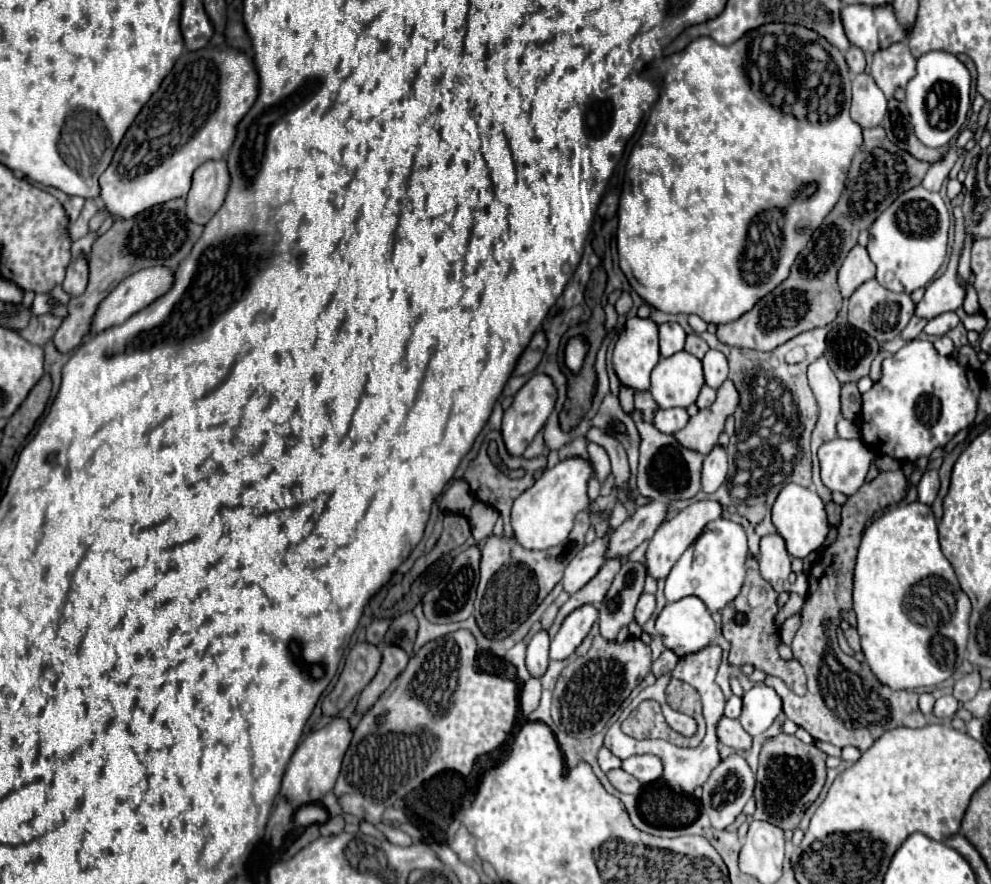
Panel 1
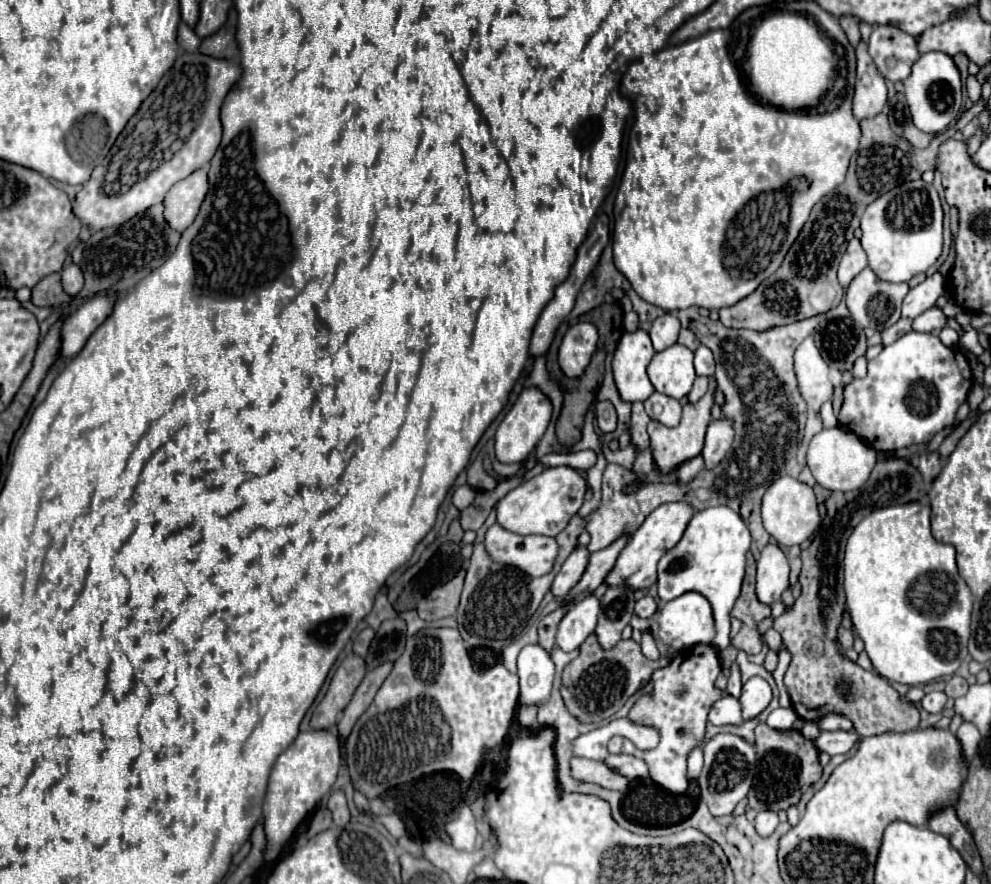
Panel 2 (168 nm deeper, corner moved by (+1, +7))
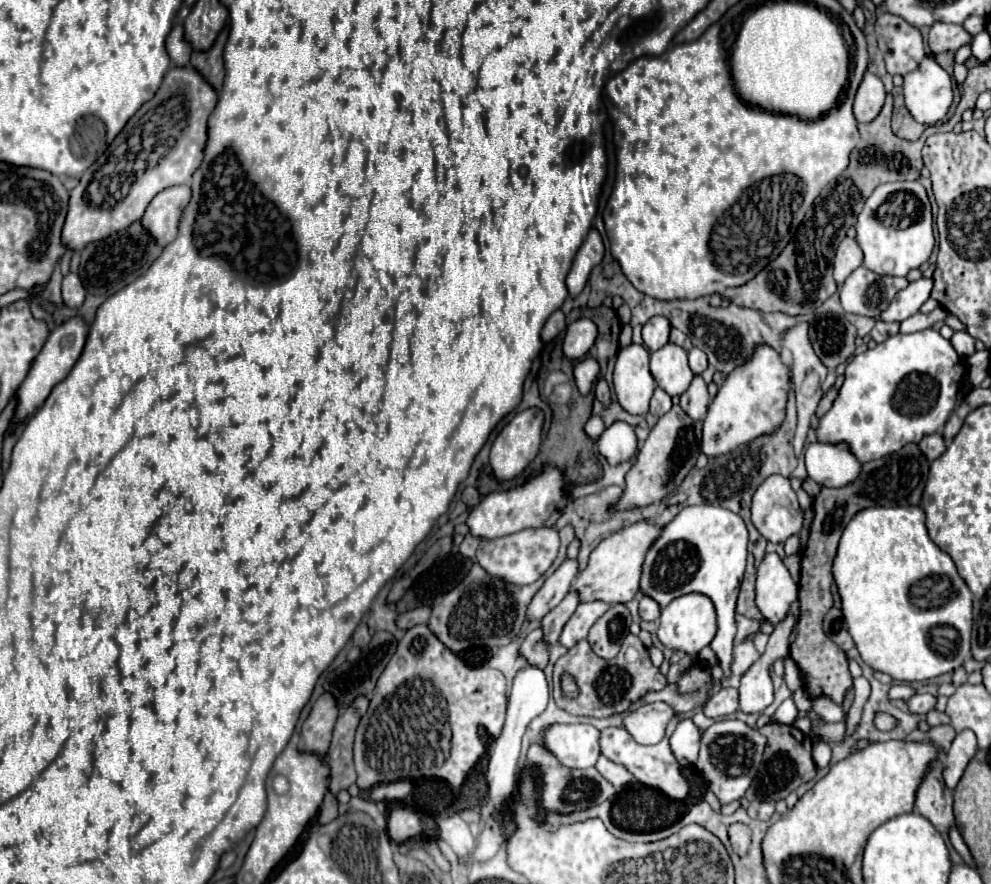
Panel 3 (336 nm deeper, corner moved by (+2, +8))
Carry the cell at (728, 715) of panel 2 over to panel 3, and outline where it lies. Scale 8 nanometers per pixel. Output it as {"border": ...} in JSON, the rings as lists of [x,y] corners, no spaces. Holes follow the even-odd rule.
{"border":[[[722,687],[718,693],[714,693],[706,707],[704,707],[704,715],[706,717],[726,717],[726,715],[732,715],[738,711],[738,689],[732,689],[732,687]]]}

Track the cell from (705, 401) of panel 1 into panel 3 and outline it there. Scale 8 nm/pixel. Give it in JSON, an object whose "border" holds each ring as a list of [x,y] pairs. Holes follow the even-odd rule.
{"border":[[[696,375],[690,383],[690,387],[682,393],[680,397],[680,407],[692,417],[692,419],[702,419],[710,403],[708,387],[700,375]]]}

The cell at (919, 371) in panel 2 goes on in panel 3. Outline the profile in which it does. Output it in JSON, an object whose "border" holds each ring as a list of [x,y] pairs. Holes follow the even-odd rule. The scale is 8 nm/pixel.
{"border":[[[924,329],[918,333],[898,333],[860,355],[854,355],[846,367],[844,383],[832,409],[820,419],[816,429],[820,441],[848,441],[852,453],[866,463],[888,453],[900,451],[908,443],[920,443],[922,437],[938,433],[956,407],[956,395],[966,375],[966,363],[938,331]]]}

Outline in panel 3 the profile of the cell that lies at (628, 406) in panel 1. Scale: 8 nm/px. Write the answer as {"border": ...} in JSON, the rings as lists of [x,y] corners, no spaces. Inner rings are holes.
{"border":[[[566,559],[542,585],[542,589],[536,593],[528,607],[528,619],[542,619],[550,609],[554,609],[570,591],[572,581],[578,575],[578,561]]]}

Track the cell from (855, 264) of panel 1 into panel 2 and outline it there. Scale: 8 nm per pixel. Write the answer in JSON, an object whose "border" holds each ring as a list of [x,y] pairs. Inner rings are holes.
{"border":[[[853,238],[847,244],[847,250],[843,254],[843,260],[839,264],[839,284],[843,288],[847,288],[851,284],[851,280],[863,270],[867,268],[867,254],[861,248],[861,242],[857,238]]]}

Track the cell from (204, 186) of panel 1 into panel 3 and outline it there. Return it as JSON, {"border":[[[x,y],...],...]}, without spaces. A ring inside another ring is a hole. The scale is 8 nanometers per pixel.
{"border":[[[174,185],[160,191],[148,205],[142,221],[152,229],[152,237],[160,241],[160,245],[168,245],[176,239],[180,217],[184,207],[192,197],[190,185]]]}

